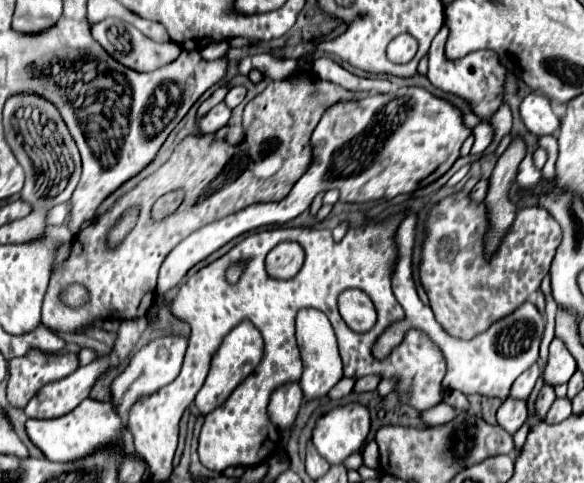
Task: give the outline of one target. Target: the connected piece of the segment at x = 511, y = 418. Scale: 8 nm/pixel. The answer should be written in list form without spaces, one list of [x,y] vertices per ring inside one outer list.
[[[508,398],[500,408],[498,408],[498,414],[496,414],[496,420],[498,420],[498,426],[504,428],[508,434],[514,434],[528,418],[528,408],[526,408],[526,402],[522,400],[512,400]]]

